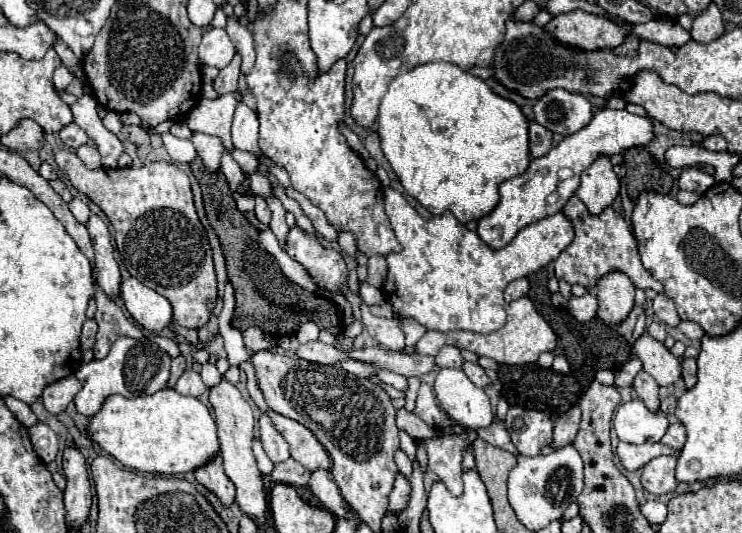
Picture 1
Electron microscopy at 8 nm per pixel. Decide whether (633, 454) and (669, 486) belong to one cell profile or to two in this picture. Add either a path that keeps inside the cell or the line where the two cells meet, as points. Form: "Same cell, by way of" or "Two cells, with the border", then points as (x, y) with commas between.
Two cells, with the border (642, 470), (642, 468), (645, 467), (645, 465), (647, 465), (649, 461), (655, 459), (655, 457), (660, 457), (661, 455), (678, 456)

